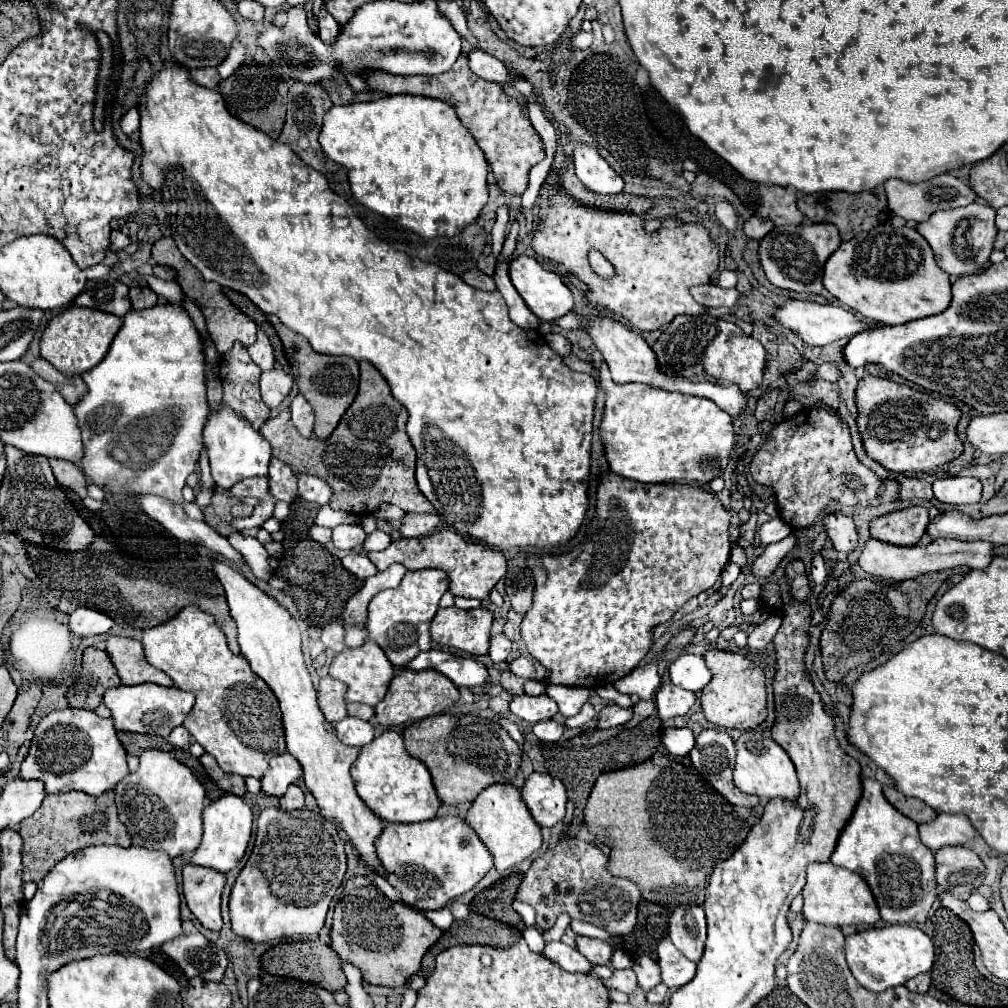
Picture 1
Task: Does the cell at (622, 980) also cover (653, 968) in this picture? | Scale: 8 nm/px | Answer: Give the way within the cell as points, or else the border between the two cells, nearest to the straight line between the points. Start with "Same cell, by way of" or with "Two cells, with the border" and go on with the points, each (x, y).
Two cells, with the border (633, 968), (634, 973), (637, 975), (639, 987)

